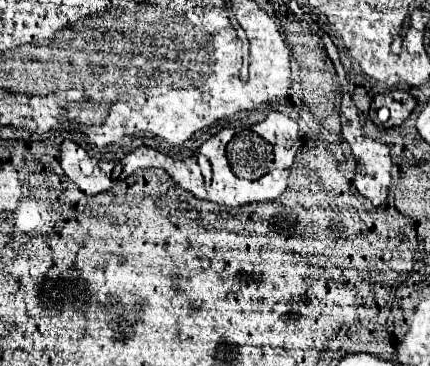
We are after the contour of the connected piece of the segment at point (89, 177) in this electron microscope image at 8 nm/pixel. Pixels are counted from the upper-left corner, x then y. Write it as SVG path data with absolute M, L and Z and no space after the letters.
M84 153L78 159L70 159L68 161L68 169L66 175L86 193L88 196L94 196L96 193L108 191L114 185L112 179L112 169L114 169L114 161L102 161L102 159L94 159L88 153Z

